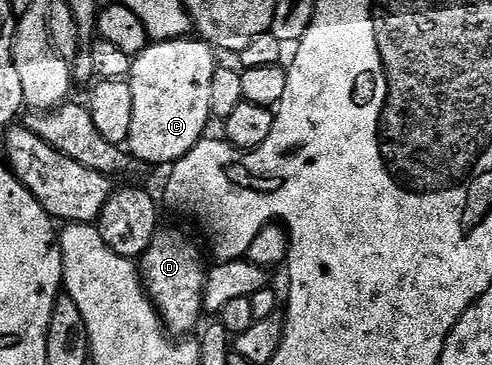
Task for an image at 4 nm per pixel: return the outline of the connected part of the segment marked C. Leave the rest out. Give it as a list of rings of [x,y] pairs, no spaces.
[[[200,38],[184,40],[159,40],[133,57],[133,69],[129,71],[131,86],[131,134],[127,151],[142,165],[165,164],[172,166],[183,159],[206,135],[205,127],[211,121],[211,78],[215,71],[214,49]]]

